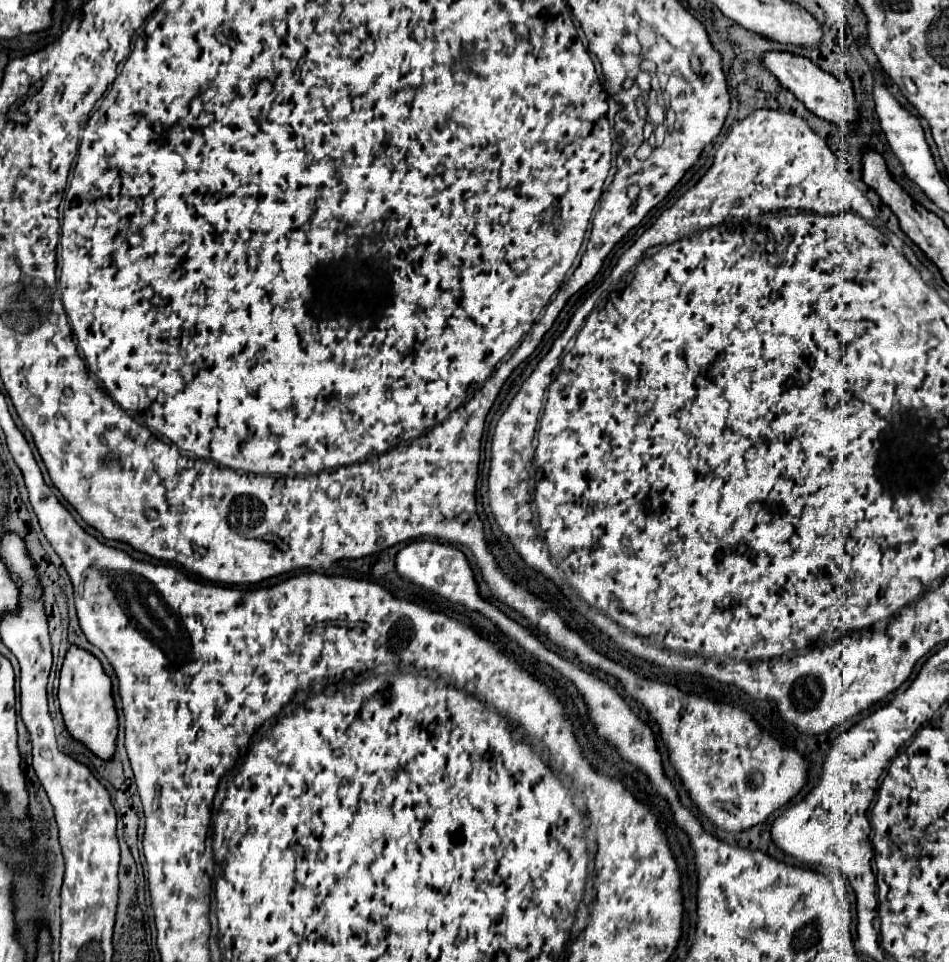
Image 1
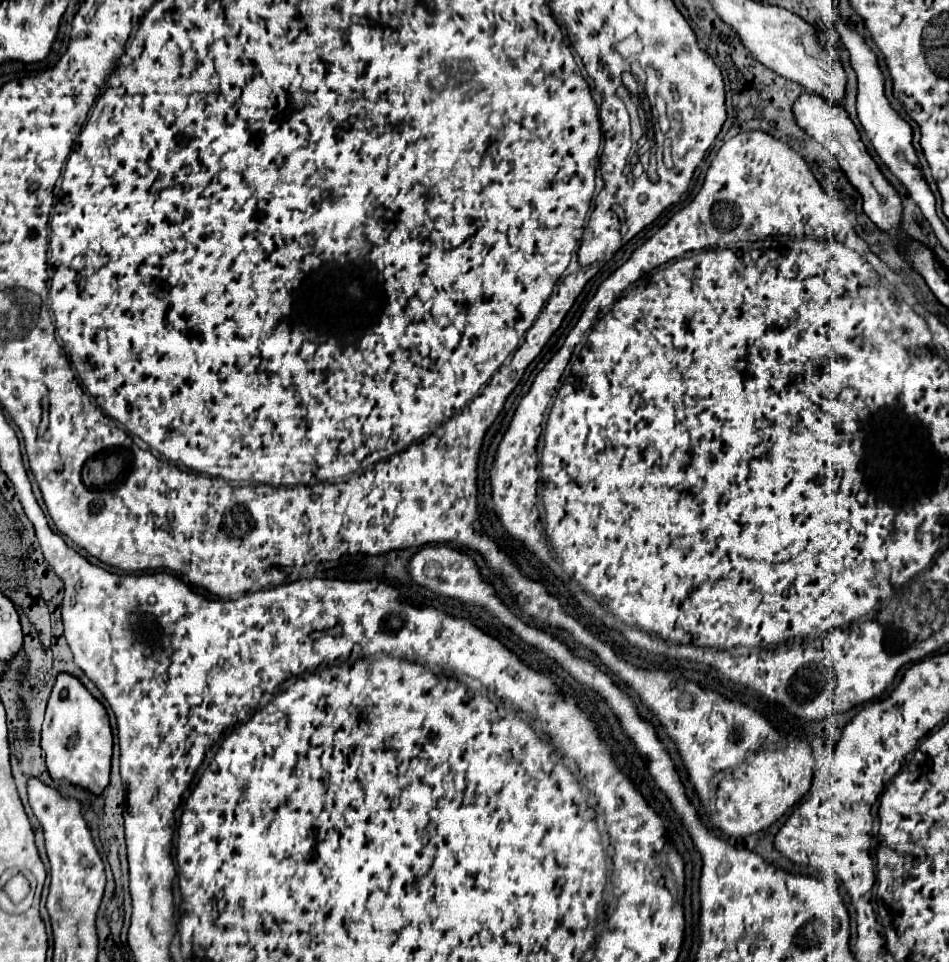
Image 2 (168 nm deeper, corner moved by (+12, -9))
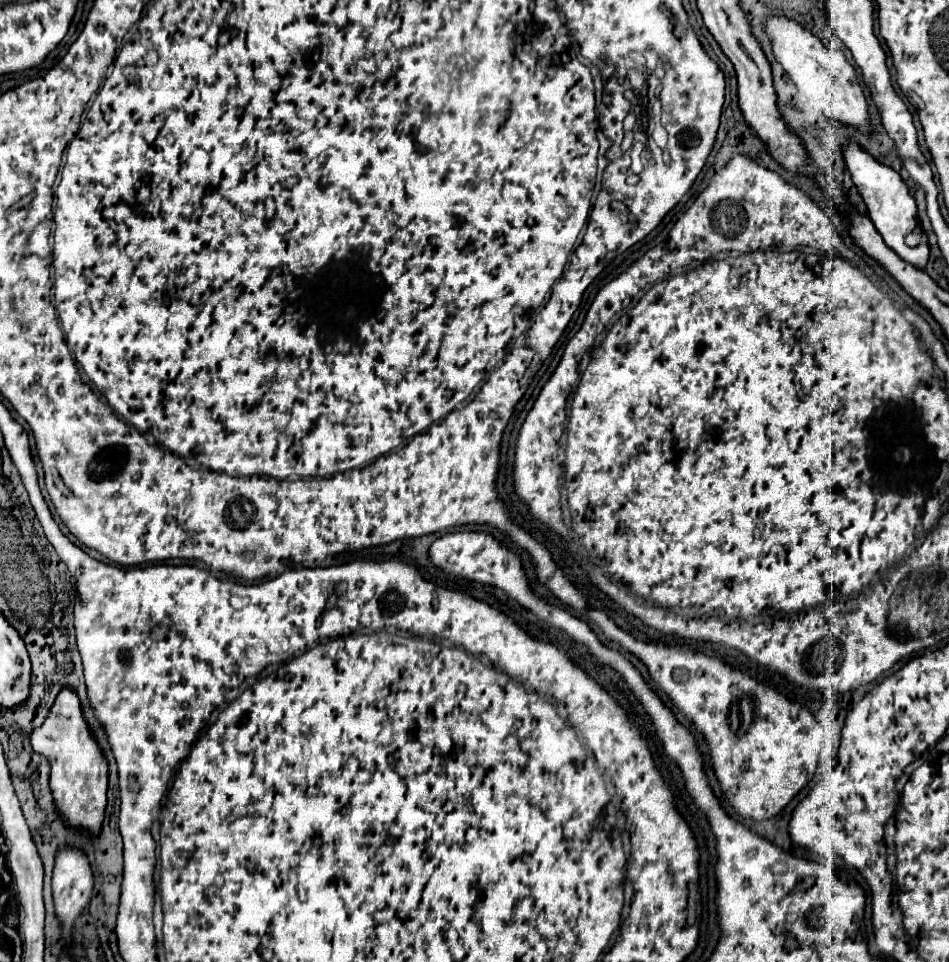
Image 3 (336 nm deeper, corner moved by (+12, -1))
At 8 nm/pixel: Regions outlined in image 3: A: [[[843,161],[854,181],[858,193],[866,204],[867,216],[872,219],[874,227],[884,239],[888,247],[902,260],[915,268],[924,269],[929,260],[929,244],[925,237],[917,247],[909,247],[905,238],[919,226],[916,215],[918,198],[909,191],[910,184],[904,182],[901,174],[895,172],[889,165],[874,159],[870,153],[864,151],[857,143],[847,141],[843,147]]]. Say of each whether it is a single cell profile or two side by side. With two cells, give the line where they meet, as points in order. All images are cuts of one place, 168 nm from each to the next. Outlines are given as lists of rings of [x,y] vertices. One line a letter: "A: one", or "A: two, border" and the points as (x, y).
A: one

